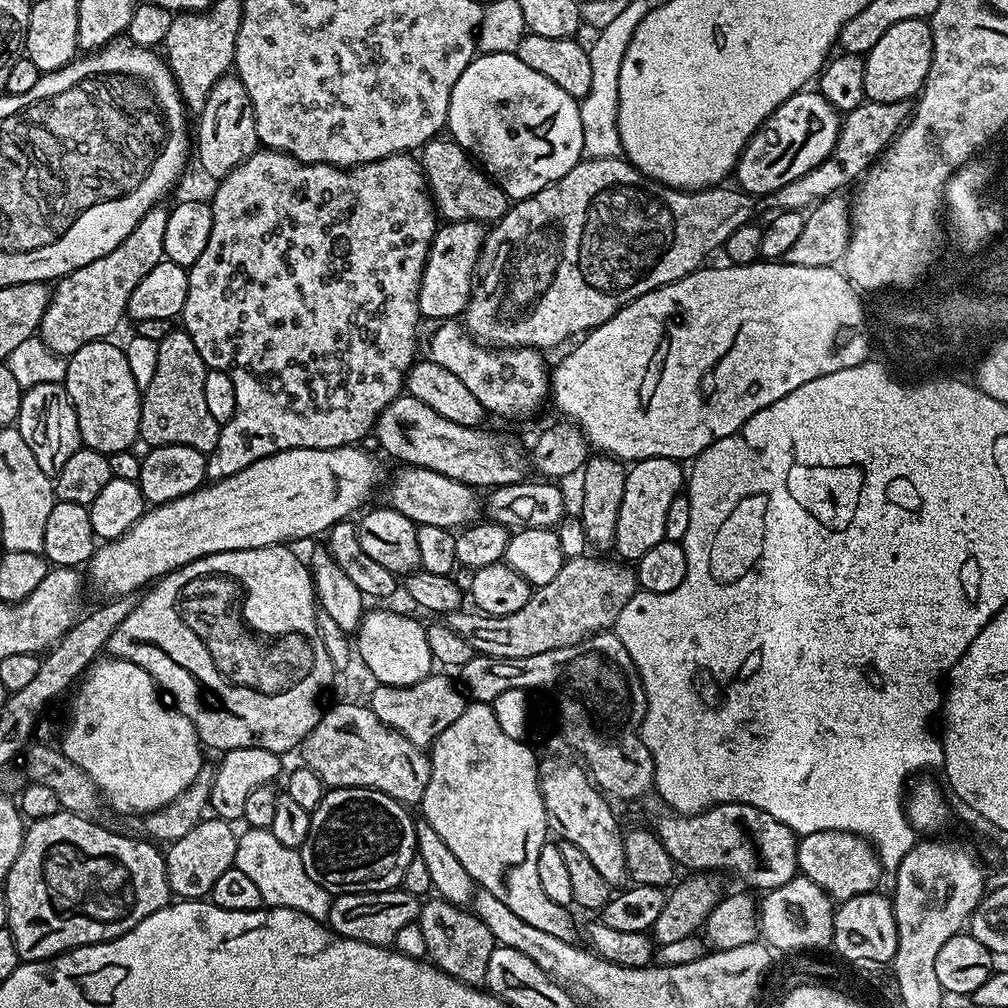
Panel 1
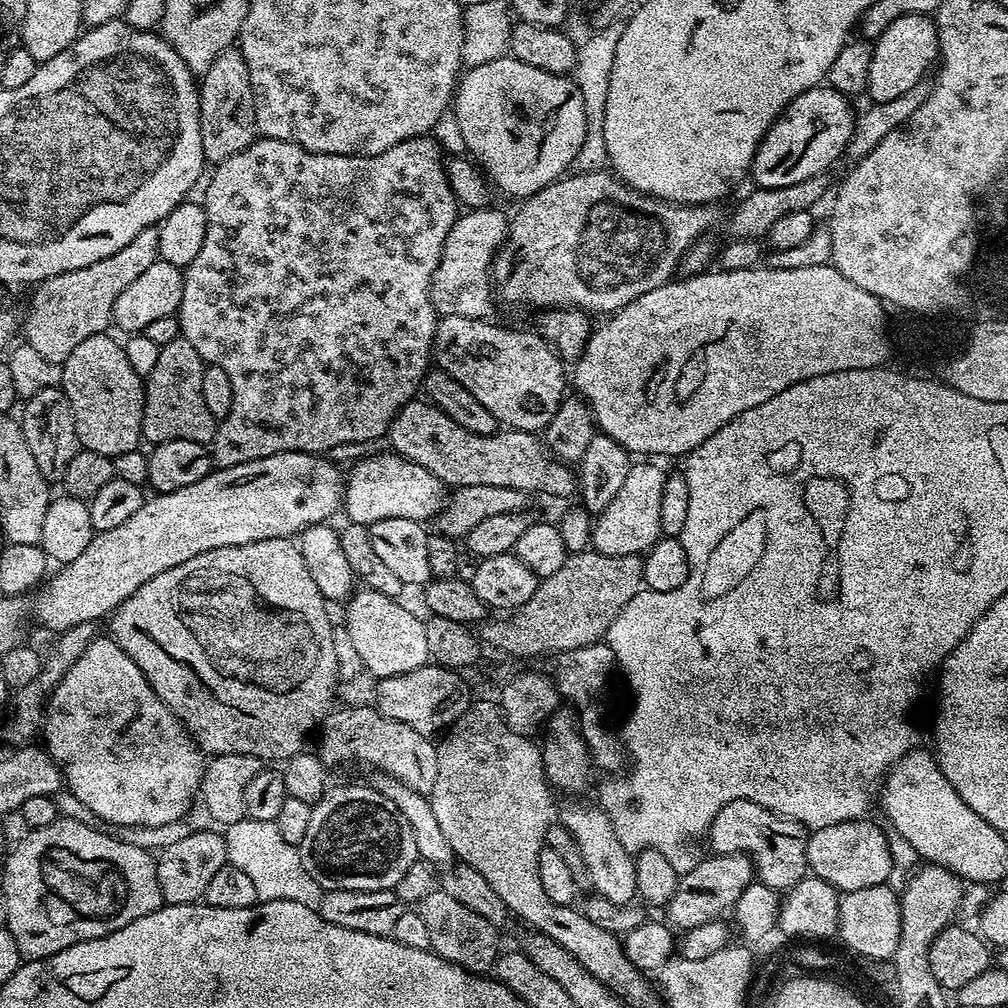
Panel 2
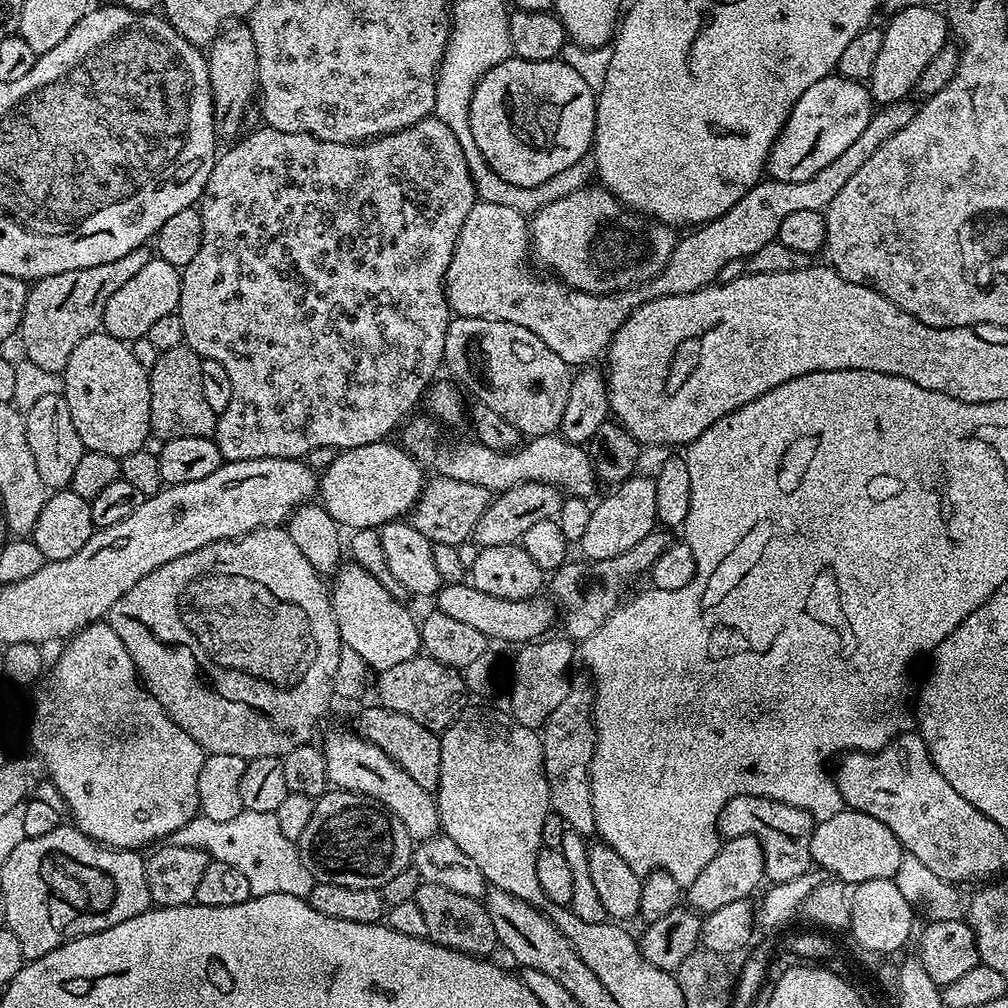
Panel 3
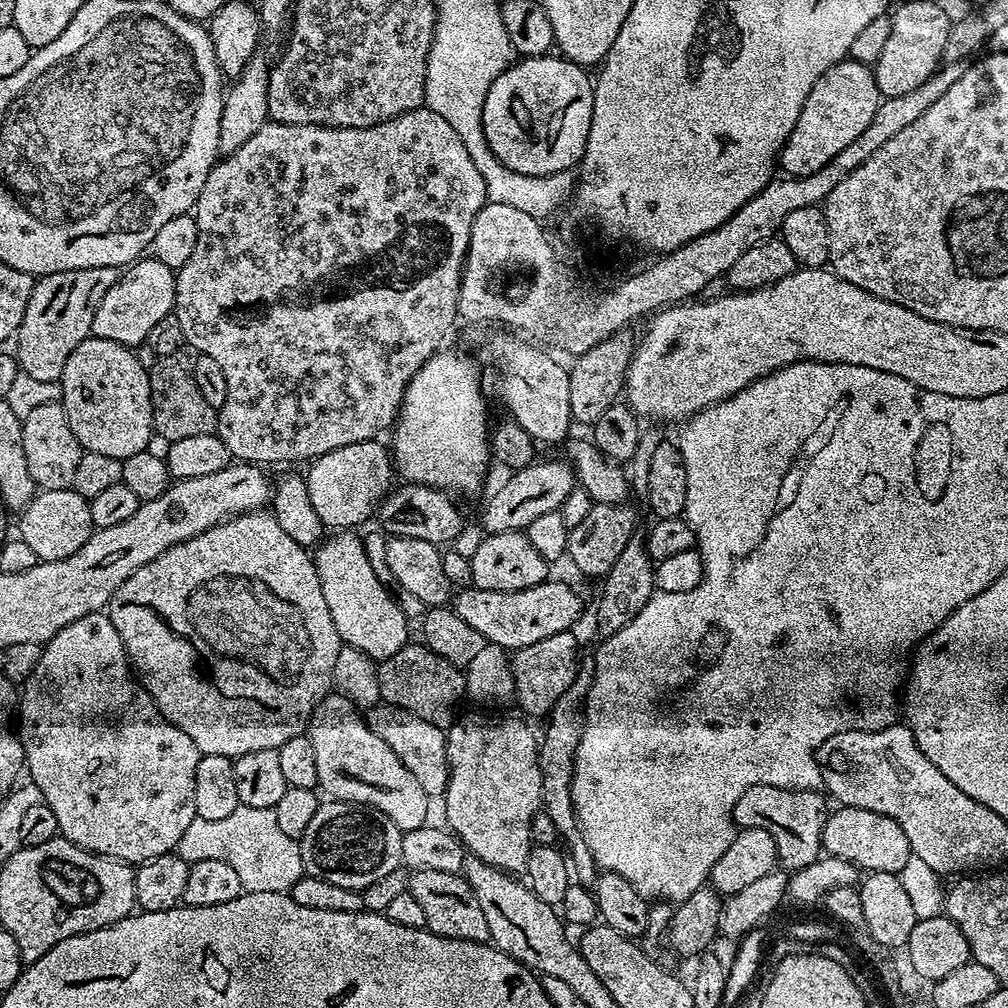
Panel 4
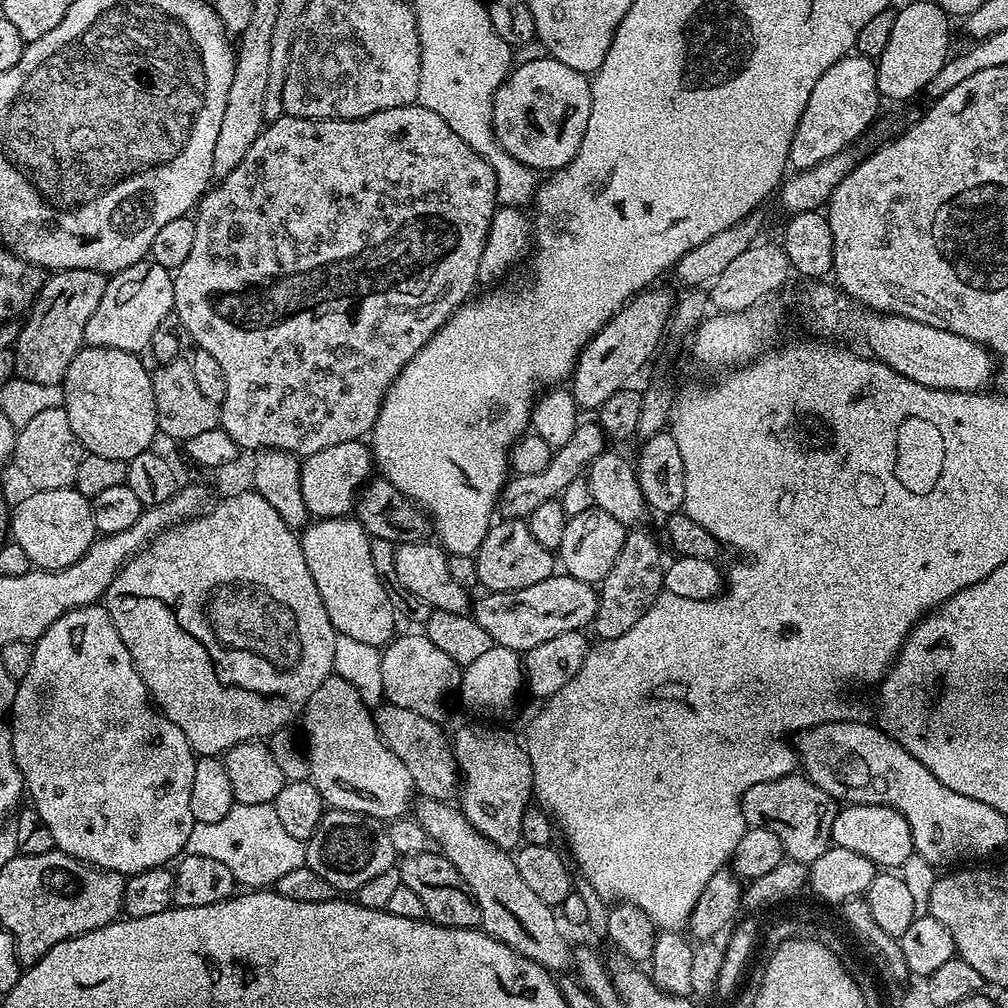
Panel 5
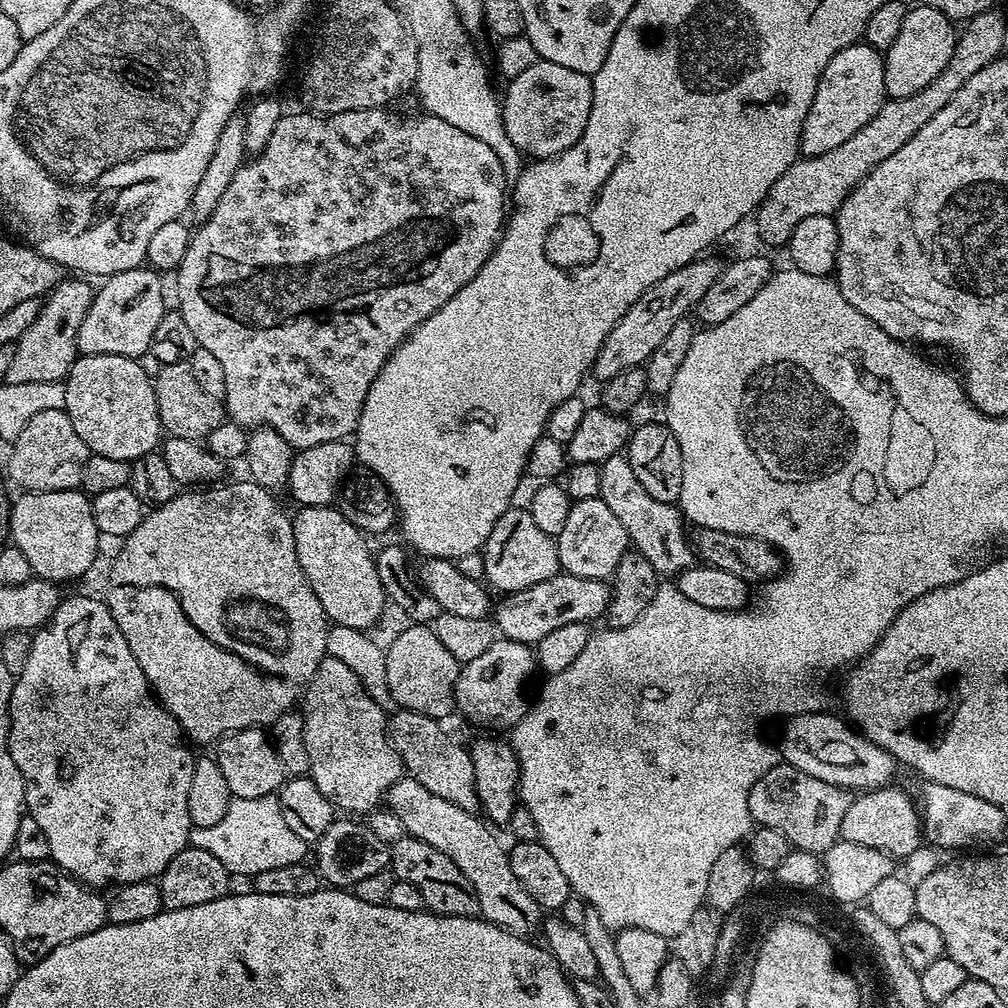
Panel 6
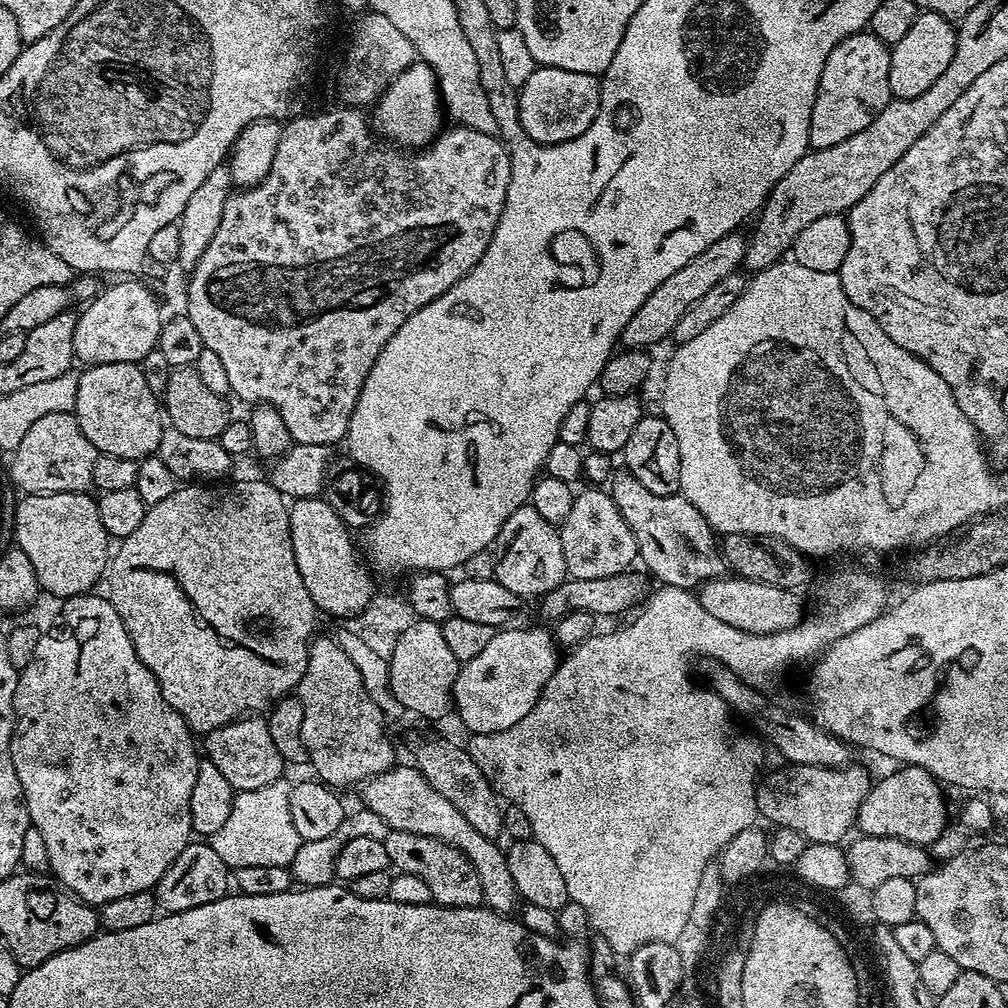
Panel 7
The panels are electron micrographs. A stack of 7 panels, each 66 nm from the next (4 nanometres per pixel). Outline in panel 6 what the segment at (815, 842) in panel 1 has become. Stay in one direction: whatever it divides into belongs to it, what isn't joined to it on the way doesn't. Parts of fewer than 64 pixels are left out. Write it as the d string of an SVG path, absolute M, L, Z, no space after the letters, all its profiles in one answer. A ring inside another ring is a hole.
M894 787L861 791L846 810L846 818L842 818L840 834L843 839L858 846L880 849L893 858L912 858L922 844L921 813L902 789Z

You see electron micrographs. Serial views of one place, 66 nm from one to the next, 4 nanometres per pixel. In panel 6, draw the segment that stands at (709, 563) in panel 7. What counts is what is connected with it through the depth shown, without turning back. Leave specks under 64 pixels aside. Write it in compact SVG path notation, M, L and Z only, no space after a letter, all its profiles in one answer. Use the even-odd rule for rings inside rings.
M627 455L611 456L600 465L599 499L604 500L618 522L622 522L631 547L643 555L657 573L672 578L693 567L694 549L689 529L684 529L685 517L676 504L658 502L646 494L642 482L634 478L634 470L630 470Z

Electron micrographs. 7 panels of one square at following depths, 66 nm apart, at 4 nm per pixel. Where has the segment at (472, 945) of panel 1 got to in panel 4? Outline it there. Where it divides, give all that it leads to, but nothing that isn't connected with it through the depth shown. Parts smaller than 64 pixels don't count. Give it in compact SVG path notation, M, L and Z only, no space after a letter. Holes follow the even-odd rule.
M418 869L411 873L410 890L426 913L428 931L446 938L458 938L479 944L489 943L490 937L482 906L478 906L478 898L463 875L447 873L446 870Z

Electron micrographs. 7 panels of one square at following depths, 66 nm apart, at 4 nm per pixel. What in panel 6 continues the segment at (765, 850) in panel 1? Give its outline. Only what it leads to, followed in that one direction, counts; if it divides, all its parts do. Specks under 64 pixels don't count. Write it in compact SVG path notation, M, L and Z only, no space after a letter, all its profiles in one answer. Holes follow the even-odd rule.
M777 762L770 771L762 774L762 778L758 778L758 782L754 782L748 795L748 809L753 821L759 827L782 830L782 834L786 834L788 843L793 849L823 854L831 844L841 839L842 818L846 818L846 810L852 805L852 801L853 797L840 786L831 785L830 782L814 778L813 775L804 774L802 770L795 769L794 766L785 762Z

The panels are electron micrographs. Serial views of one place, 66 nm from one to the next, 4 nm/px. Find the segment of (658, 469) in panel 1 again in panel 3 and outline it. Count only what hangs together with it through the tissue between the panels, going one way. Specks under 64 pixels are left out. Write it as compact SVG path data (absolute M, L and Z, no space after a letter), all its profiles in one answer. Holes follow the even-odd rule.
M633 474L629 480L619 485L604 501L593 507L590 523L586 526L578 548L585 561L606 560L618 554L626 554L630 546L642 542L646 534L650 534L657 527L656 507L654 506L655 479L651 475L640 476Z

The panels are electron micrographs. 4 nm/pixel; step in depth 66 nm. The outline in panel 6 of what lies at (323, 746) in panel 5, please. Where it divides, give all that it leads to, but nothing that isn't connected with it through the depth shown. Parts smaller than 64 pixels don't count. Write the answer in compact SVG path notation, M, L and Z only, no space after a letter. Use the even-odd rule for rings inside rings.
M325 655L316 672L310 678L308 687L302 697L302 715L304 718L304 737L306 751L310 754L308 771L312 780L332 800L337 809L349 808L352 812L367 814L381 807L389 790L405 775L406 769L388 734L389 717L385 709L370 698L370 694L362 686L358 674L354 674L346 662L335 660Z

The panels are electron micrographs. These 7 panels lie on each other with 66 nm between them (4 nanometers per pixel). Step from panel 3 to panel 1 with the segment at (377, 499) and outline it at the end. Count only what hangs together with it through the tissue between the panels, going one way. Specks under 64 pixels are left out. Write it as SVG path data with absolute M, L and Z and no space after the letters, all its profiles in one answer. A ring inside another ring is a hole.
M404 466L399 470L401 472L393 478L392 485L388 488L387 503L394 510L406 514L406 518L410 518L418 526L425 524L459 530L481 515L482 504L478 499L477 489L469 484L454 482L454 478L446 478L446 474L438 474L429 468Z

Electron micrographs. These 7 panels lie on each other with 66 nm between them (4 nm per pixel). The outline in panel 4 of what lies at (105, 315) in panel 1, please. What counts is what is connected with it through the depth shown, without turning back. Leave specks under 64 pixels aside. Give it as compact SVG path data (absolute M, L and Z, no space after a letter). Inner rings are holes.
M98 266L39 277L30 294L26 314L22 314L20 329L14 337L14 355L20 363L20 371L42 382L59 380L66 366L66 358L70 358L74 349L92 335L94 314L102 298L106 298L106 290L110 290L110 286L114 286L121 275L121 269Z

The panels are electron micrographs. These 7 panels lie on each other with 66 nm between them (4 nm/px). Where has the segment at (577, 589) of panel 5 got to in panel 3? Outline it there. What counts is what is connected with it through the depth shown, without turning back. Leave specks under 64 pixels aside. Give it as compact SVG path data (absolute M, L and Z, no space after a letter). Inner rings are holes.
M471 582L462 584L444 584L434 597L435 611L449 618L461 621L474 630L482 630L489 641L505 640L508 644L523 646L547 637L552 623L557 623L558 608L551 599L533 598L531 600L503 600L490 594L482 594Z

